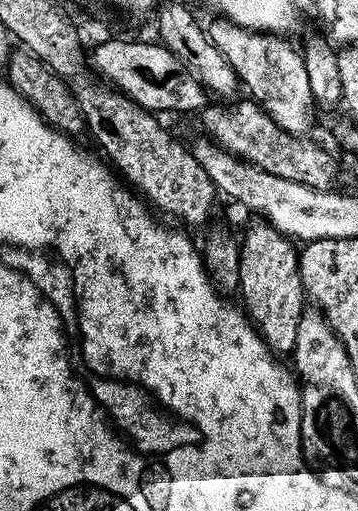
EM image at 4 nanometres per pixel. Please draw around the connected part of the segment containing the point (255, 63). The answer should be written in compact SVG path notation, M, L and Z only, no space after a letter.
M212 18L209 24L205 25L204 31L206 36L212 41L213 45L220 50L226 61L232 66L234 73L239 78L241 85L248 88L249 97L255 104L268 113L269 117L286 133L291 133L294 136L303 136L309 133L309 128L312 124L312 108L314 101L310 90L310 81L308 79L308 70L305 57L298 51L292 48L291 44L286 42L285 37L277 33L256 33L249 30L241 33L242 40L236 40L238 34L237 25L229 22L221 22L219 19Z

